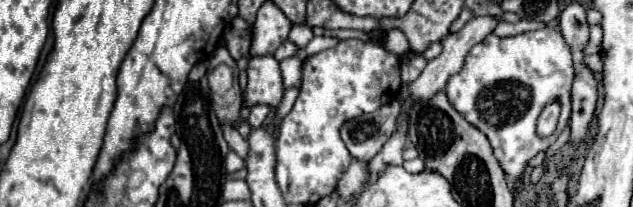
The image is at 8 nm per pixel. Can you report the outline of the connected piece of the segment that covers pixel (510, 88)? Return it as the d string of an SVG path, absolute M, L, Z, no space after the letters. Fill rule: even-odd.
M544 27L514 37L498 37L490 33L484 41L472 47L464 69L450 77L446 95L452 107L468 123L478 127L490 139L504 173L520 179L528 167L526 163L538 151L546 151L564 129L570 117L572 81L574 63L570 47L558 29ZM550 101L558 101L562 107L558 127L550 137L538 137L534 129L536 119Z

